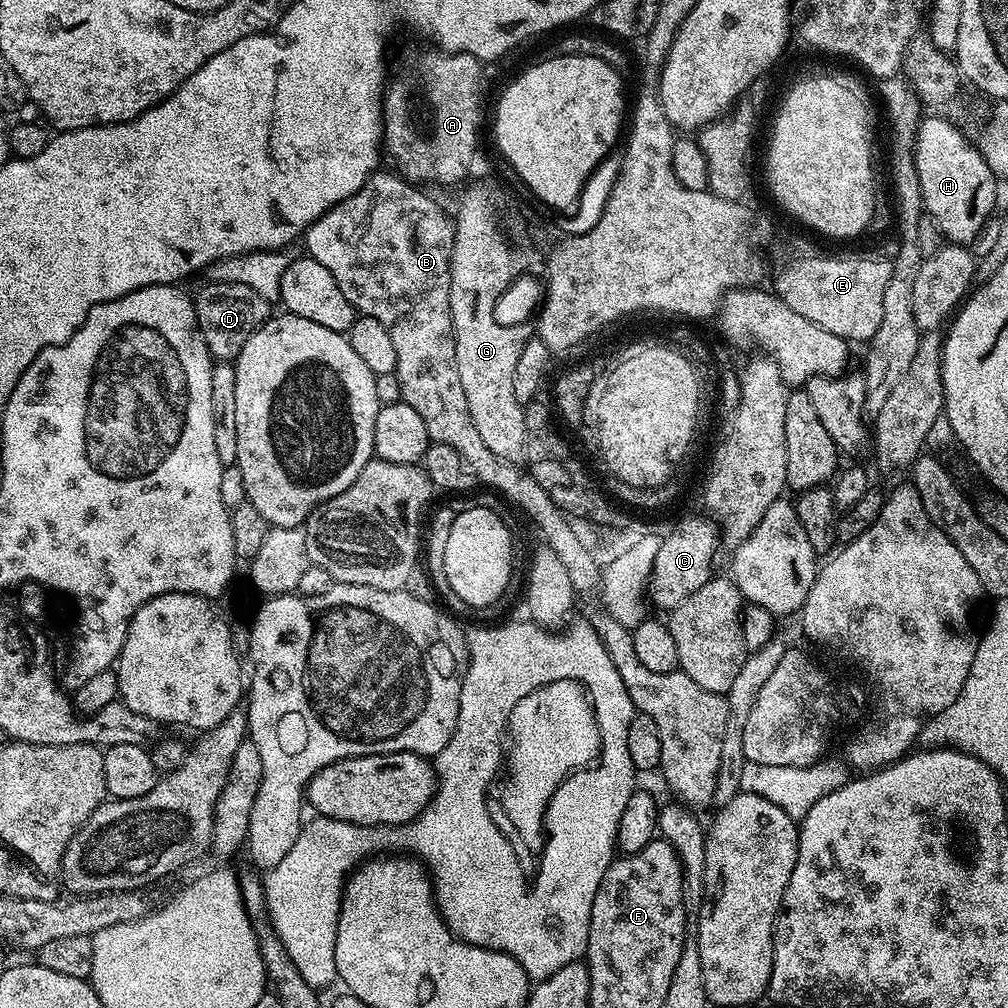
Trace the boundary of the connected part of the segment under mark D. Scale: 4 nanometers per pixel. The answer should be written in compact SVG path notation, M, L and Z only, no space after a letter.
M242 282L205 283L200 293L195 293L198 330L208 347L208 355L216 362L232 362L239 356L242 346L273 315L273 305L258 290L242 286Z

